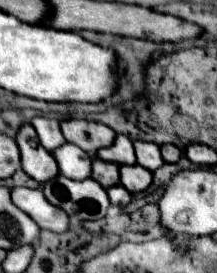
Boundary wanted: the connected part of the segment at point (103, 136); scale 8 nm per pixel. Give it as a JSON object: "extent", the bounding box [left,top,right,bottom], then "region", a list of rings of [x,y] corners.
{"extent":[60,119,116,157],"region":[[[84,119],[62,121],[60,129],[68,143],[78,145],[92,157],[96,155],[98,149],[112,145],[112,141],[116,139],[116,133],[110,127],[106,127],[102,123],[94,123],[94,121],[84,121]]]}

